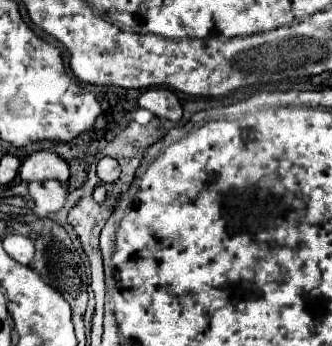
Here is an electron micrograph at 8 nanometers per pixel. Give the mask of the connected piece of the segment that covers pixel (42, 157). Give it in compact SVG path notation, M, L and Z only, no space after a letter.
M37 151L25 159L19 175L25 183L47 181L47 179L65 183L69 179L69 165L51 151Z

